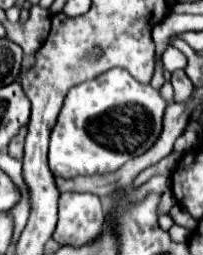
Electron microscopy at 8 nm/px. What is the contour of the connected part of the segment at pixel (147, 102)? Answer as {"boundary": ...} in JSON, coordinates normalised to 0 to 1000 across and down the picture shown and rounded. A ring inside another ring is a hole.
{"boundary":[[[557,267],[478,306],[360,337],[251,518],[241,659],[261,690],[350,698],[429,682],[527,682],[626,627],[724,596],[783,541],[823,400],[744,329],[675,322],[626,275]]]}

